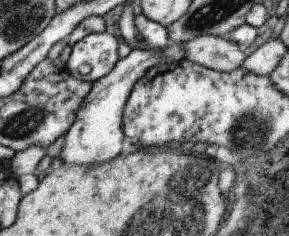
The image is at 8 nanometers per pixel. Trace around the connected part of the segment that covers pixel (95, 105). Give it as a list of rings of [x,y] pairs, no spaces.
[[[169,42],[158,50],[135,48],[123,59],[117,60],[111,71],[92,81],[89,91],[83,96],[82,102],[75,110],[73,121],[67,129],[62,151],[55,165],[70,165],[74,168],[105,163],[119,155],[123,132],[121,131],[122,107],[134,86],[146,69],[158,64],[176,65],[184,58],[184,49],[180,43]]]

